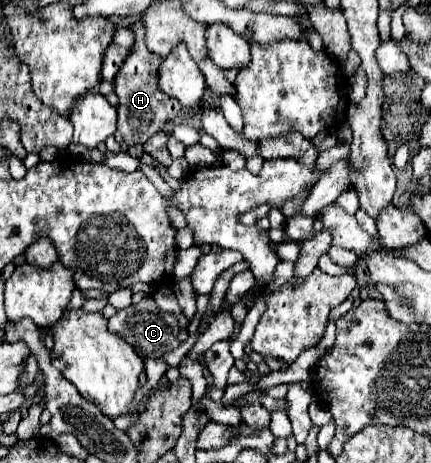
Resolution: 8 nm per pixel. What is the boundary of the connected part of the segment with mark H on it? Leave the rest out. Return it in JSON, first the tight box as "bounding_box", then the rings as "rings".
{"bounding_box":[115,20,181,146],"rings":[[[137,20],[129,28],[135,34],[135,42],[129,50],[129,56],[125,58],[125,62],[121,64],[121,68],[115,76],[115,92],[119,96],[117,132],[121,132],[127,146],[145,144],[155,132],[163,130],[165,124],[171,122],[177,116],[177,112],[181,110],[179,102],[175,98],[171,98],[169,94],[163,94],[163,90],[159,88],[159,66],[161,66],[163,58],[145,46],[143,22]]]}

